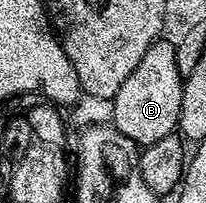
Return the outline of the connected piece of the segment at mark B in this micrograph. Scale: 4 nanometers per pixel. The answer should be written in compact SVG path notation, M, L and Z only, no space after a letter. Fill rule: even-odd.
M166 39L156 41L115 93L112 124L137 145L153 145L171 136L179 126L183 77L178 71L175 46Z

